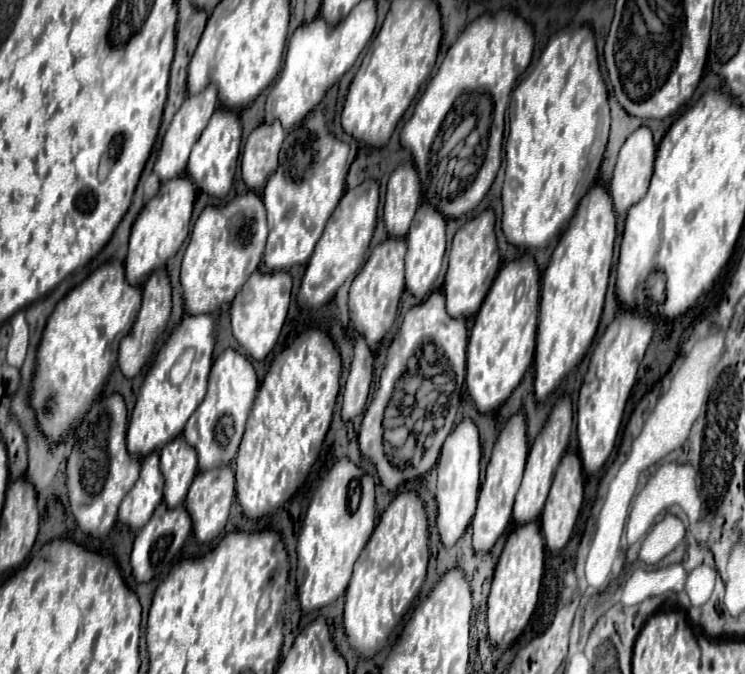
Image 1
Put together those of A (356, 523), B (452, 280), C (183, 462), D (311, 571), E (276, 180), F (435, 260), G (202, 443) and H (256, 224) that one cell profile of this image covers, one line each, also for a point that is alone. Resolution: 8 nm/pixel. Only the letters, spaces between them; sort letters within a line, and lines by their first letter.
A D
B
C
E
F
G
H

